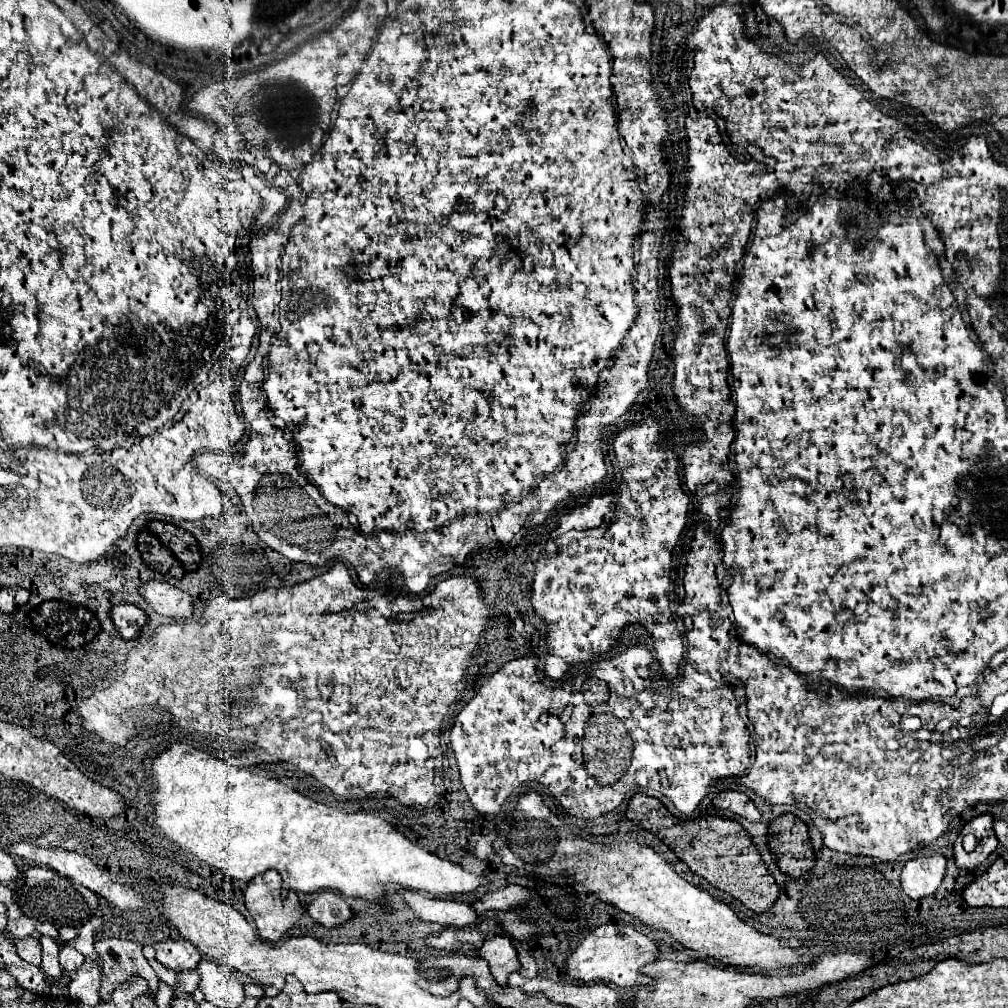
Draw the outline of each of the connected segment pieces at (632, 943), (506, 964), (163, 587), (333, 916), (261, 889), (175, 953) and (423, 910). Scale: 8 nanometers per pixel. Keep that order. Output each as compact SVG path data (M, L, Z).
M607 923L597 927L593 933L589 933L573 951L573 955L567 959L567 975L573 979L579 979L583 983L603 981L613 983L621 989L631 989L639 985L651 983L653 977L647 977L641 973L641 969L653 961L661 959L659 945L637 931L633 925L619 925L619 923Z
M487 935L479 955L489 963L489 969L501 987L507 987L507 977L521 969L517 949L507 935Z
M149 581L141 585L139 591L159 615L173 617L173 619L189 619L195 611L193 597L171 583Z
M319 891L315 899L307 905L307 913L325 927L337 927L351 917L351 907L337 893Z
M271 869L266 871L265 875L261 873L259 877L253 877L253 879L249 881L245 893L243 893L243 895L245 895L245 907L247 907L247 911L251 913L255 925L257 925L257 931L259 931L259 935L261 935L261 939L271 941L271 943L279 941L279 939L283 937L283 933L285 933L287 929L291 929L291 927L295 925L295 921L303 915L303 907L301 907L301 903L299 903L299 899L297 899L297 893L287 891L287 893L283 895L283 893L281 893L281 882L282 879L279 873Z
M165 939L153 945L157 951L157 961L161 961L165 967L175 969L175 971L185 971L193 969L201 961L201 953L185 939Z
M397 891L397 895L413 909L423 921L433 921L443 927L469 927L477 925L481 917L467 903L453 899L431 899L415 891Z

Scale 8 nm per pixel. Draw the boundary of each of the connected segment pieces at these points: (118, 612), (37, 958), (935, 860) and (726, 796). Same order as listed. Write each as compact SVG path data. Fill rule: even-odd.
M123 603L113 607L113 623L119 635L125 639L137 639L143 627L147 625L147 619L149 619L147 613L133 603Z
M33 937L17 939L15 949L23 961L33 963L33 965L41 965L41 945L37 939L33 939Z
M937 853L907 861L901 871L903 891L911 899L923 899L927 895L933 895L945 877L945 867L947 857Z
M731 789L729 791L721 791L713 799L713 805L721 807L721 809L727 809L731 813L737 813L741 817L747 817L751 821L759 821L761 819L761 813L757 811L755 803L743 791L731 791Z

